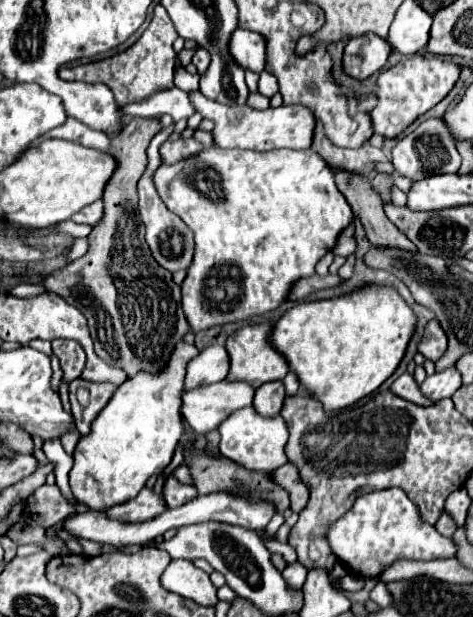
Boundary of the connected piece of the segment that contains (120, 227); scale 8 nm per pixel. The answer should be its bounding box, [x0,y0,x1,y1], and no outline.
[43,118,191,378]

